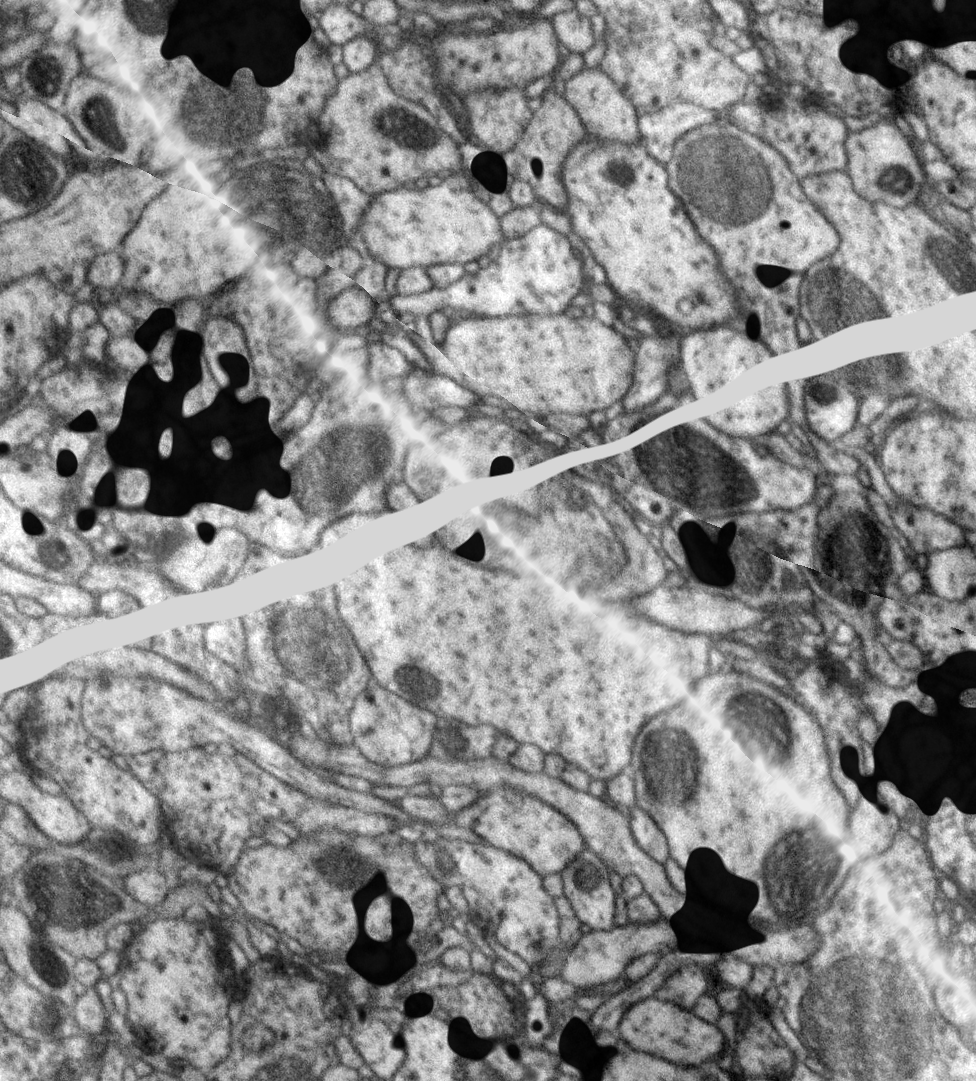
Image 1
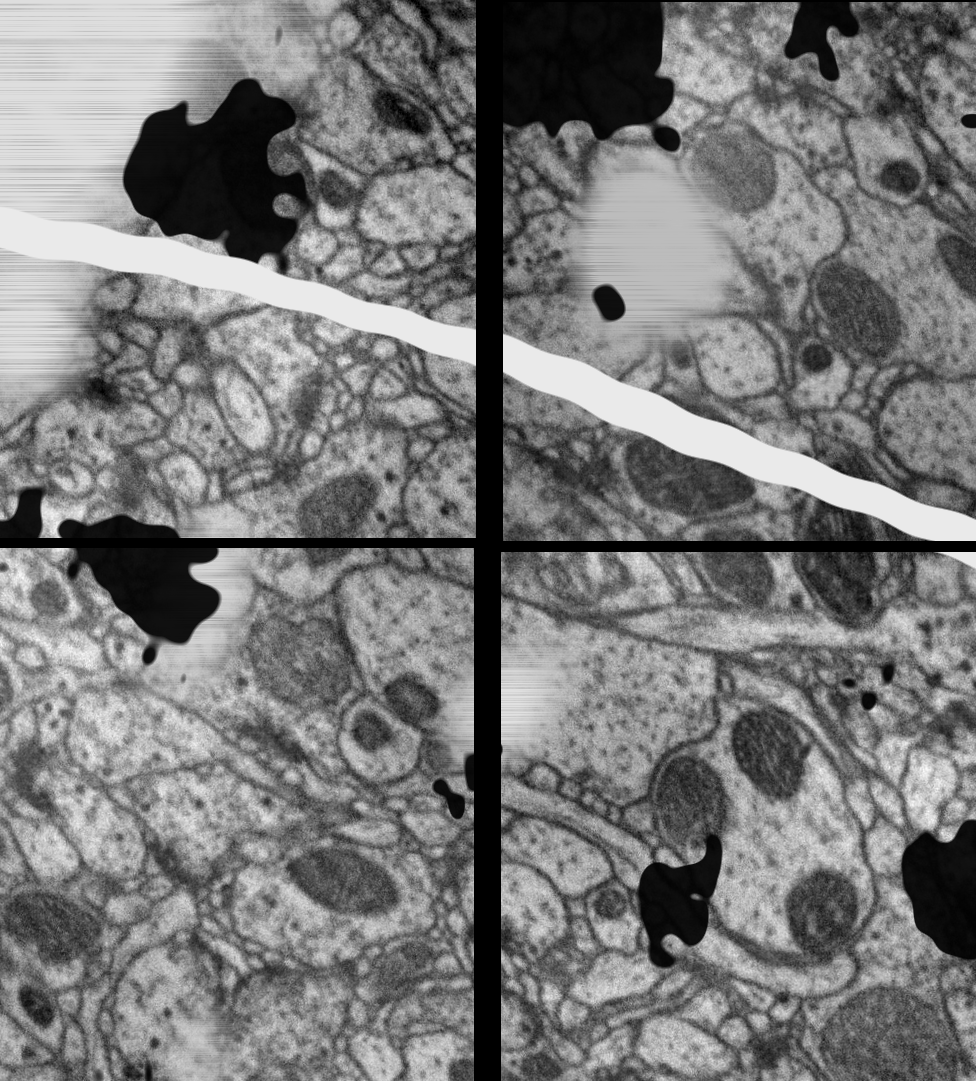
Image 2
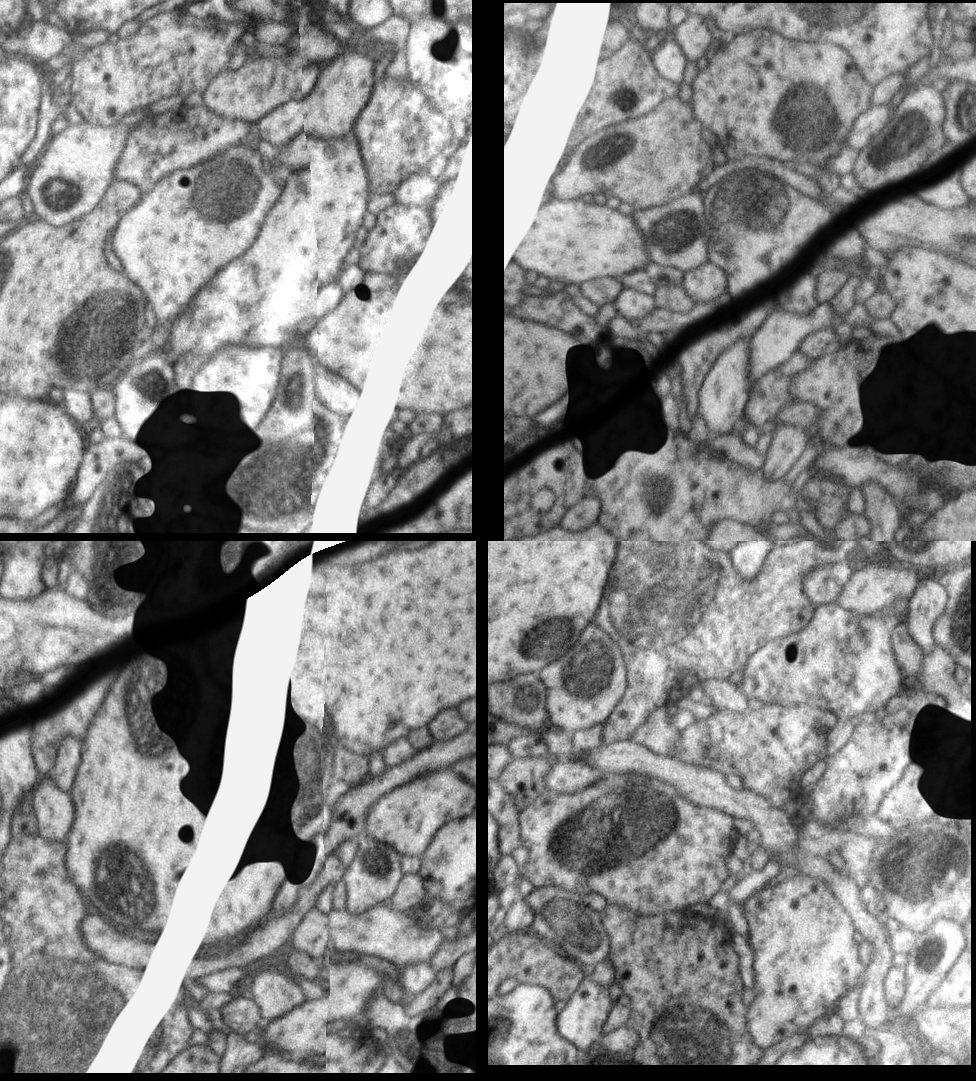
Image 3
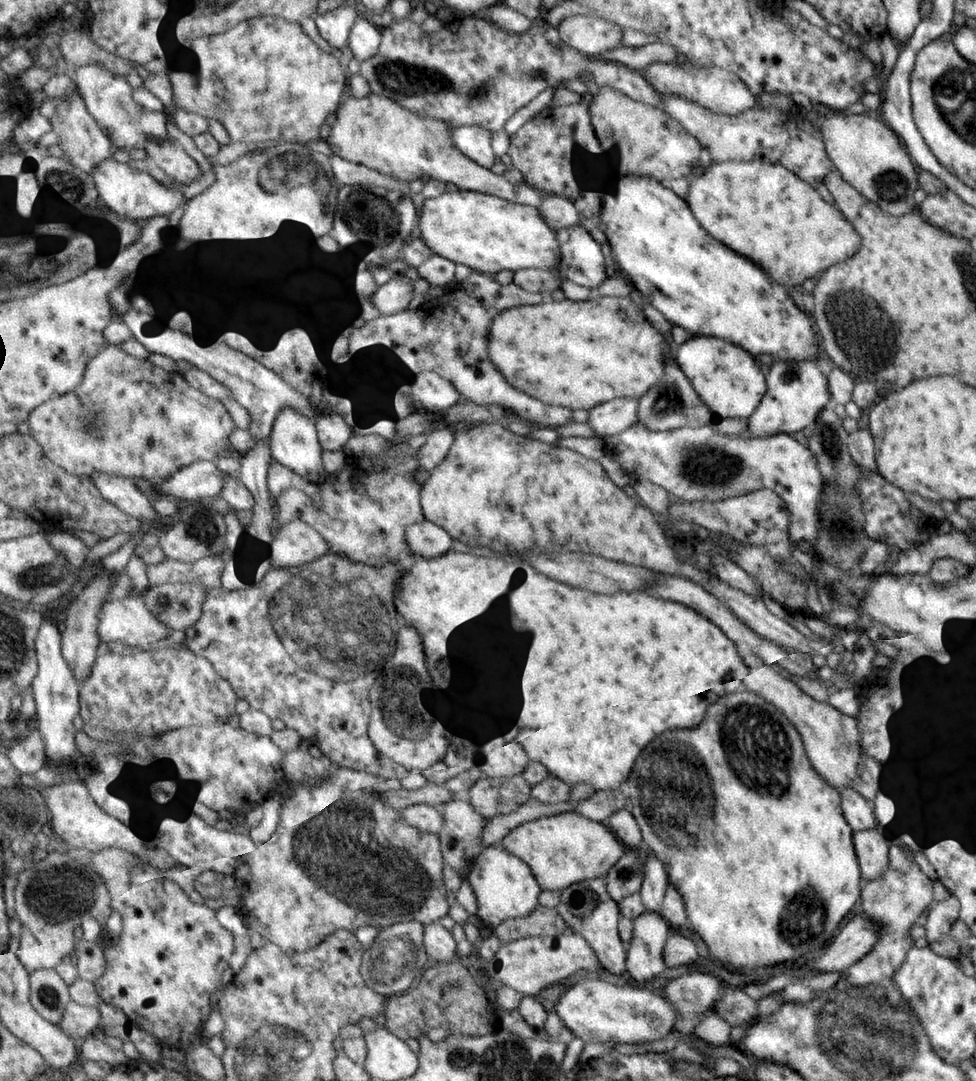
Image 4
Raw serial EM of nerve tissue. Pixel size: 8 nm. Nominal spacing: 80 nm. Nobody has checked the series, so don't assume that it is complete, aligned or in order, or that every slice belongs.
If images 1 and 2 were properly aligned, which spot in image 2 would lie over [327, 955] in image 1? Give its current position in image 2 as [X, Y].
[322, 969]

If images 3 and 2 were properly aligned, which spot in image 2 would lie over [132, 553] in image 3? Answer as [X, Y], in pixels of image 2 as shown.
[829, 557]

